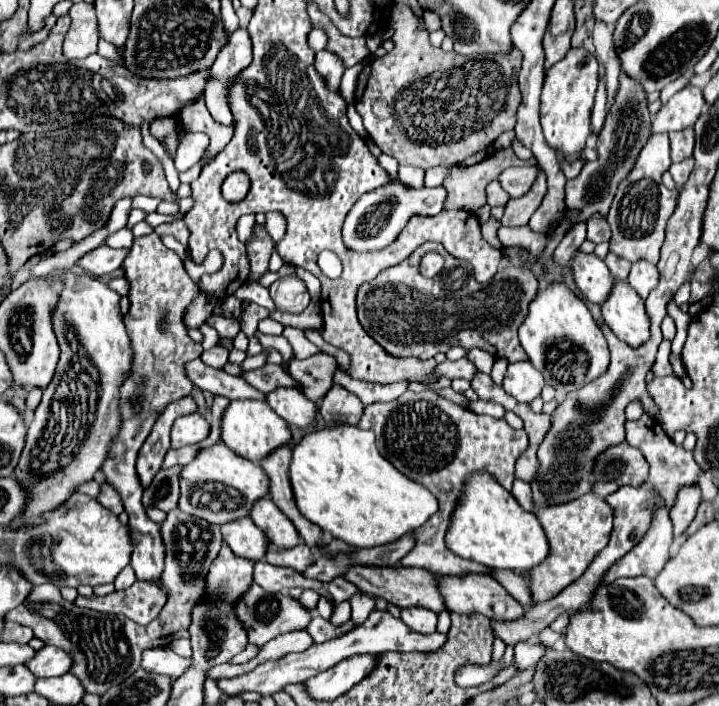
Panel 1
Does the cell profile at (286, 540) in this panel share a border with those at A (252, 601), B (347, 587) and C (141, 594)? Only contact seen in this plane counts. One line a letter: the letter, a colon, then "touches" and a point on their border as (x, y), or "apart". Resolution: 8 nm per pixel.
A: apart
B: apart
C: apart

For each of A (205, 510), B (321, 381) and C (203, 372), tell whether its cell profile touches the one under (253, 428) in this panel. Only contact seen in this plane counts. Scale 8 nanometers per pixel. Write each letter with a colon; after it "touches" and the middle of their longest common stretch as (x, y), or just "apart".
A: touches (239, 454)
B: apart
C: touches (247, 398)

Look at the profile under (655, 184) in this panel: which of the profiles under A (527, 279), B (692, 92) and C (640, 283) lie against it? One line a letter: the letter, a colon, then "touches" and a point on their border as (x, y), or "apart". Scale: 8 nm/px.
A: apart
B: touches (660, 132)
C: touches (645, 260)

